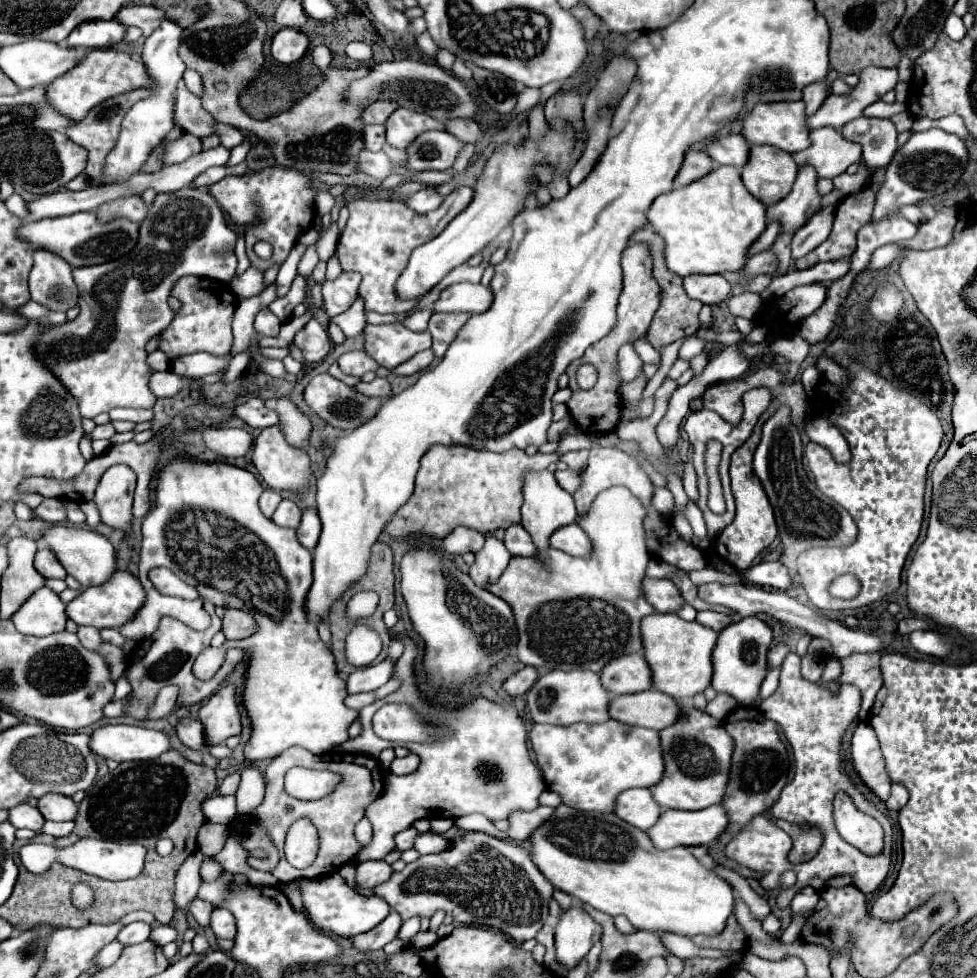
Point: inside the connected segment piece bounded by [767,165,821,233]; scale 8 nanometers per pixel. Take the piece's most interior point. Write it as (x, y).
(792, 212)

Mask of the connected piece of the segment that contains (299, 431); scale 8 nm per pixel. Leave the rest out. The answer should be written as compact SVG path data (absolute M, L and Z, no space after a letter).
M273 397L267 401L271 403L271 407L267 407L267 409L275 409L279 413L279 423L283 427L285 439L293 447L303 449L311 434L312 425L309 419L295 407L295 403L291 403L285 397Z

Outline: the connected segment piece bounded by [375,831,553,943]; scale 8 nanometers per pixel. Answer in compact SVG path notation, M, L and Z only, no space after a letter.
M467 831L453 839L449 849L407 863L403 871L393 873L389 881L375 887L375 893L403 919L413 915L431 917L437 909L445 909L457 925L503 931L517 943L523 943L533 939L543 927L549 913L553 885L535 867L527 849L487 833Z

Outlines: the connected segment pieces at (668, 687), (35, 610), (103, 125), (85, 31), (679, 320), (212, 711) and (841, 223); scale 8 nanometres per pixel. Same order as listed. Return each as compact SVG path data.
M653 613L641 621L645 659L653 671L653 687L673 699L691 699L711 685L713 677L713 649L717 631L697 623L683 621L679 615Z
M41 587L31 595L31 599L13 615L15 627L19 627L25 635L45 637L51 633L59 633L65 629L67 613L65 603L57 593L53 593L49 587Z
M139 89L139 91L129 91L127 95L119 95L119 97L115 97L115 99L109 99L109 101L105 101L105 103L101 103L99 107L95 107L83 121L79 121L77 125L73 125L73 127L69 127L69 129L65 131L71 141L75 141L77 145L81 145L81 147L87 149L87 153L89 153L87 169L85 169L89 181L97 183L97 181L103 177L105 157L109 155L111 147L115 147L115 141L117 141L117 137L119 137L119 129L121 129L121 121L123 121L123 117L125 117L125 113L131 109L133 103L137 103L139 99L145 99L147 95L149 95L147 91Z
M117 19L111 21L87 21L73 29L67 37L69 47L89 47L89 49L109 49L123 41L127 27Z
M651 227L647 229L641 229L633 235L633 241L647 241L651 245L651 251L653 251L653 275L661 287L661 305L653 317L653 323L647 331L647 339L649 343L659 349L661 345L669 345L677 339L683 339L683 337L689 337L693 333L697 333L699 329L699 311L701 311L701 303L687 297L687 293L683 291L683 277L667 271L667 265L663 261L663 237L659 237Z
M231 683L223 685L199 709L199 721L205 725L209 745L219 745L227 737L241 733L241 713L235 701L235 687Z
M885 167L877 169L877 171L871 175L871 185L869 185L867 189L863 189L863 191L855 193L855 195L849 195L849 197L845 197L845 199L839 203L839 209L837 209L837 213L835 213L835 223L833 223L831 235L827 237L827 241L823 241L823 243L821 243L817 249L813 249L809 255L801 257L801 259L797 261L797 269L809 269L809 267L813 267L813 265L817 265L817 263L821 263L821 261L835 261L835 259L841 259L841 257L845 257L845 255L853 255L857 231L859 231L865 223L871 221L871 209L873 209L875 193L877 193L877 189L881 187L883 179L885 179Z

